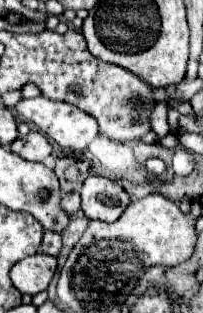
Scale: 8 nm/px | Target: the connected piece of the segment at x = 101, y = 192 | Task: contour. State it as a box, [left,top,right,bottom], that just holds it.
[81,176,129,222]

